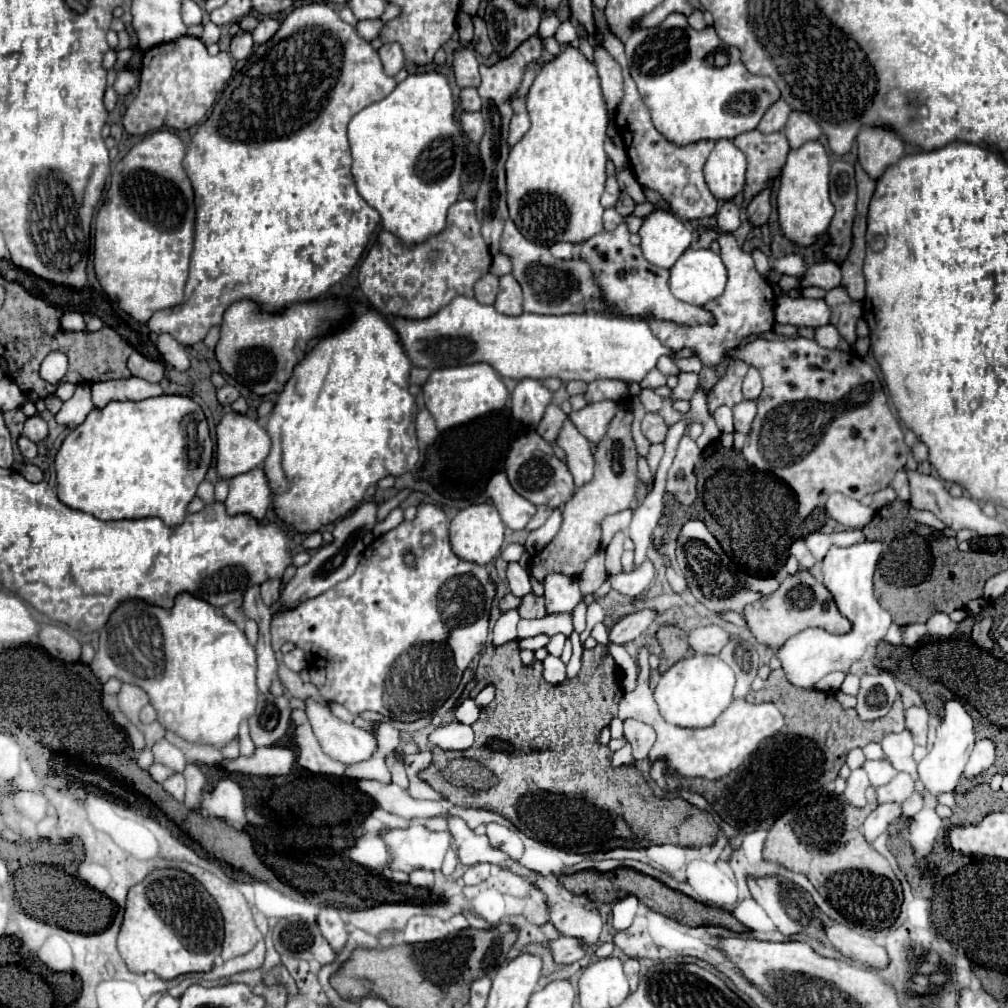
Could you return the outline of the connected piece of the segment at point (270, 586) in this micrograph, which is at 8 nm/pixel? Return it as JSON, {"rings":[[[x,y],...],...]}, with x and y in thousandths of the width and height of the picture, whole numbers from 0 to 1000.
{"rings":[[[266,574],[258,580],[260,584],[260,594],[264,600],[270,600],[272,596],[276,596],[278,592],[278,582],[280,582],[280,574]]]}

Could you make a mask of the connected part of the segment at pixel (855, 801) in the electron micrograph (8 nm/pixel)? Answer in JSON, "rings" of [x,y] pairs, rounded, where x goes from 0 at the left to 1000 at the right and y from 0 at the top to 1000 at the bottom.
{"rings":[[[857,763],[845,765],[845,769],[839,773],[839,785],[835,791],[847,799],[847,801],[857,801],[859,799],[859,783],[861,783],[861,769]]]}

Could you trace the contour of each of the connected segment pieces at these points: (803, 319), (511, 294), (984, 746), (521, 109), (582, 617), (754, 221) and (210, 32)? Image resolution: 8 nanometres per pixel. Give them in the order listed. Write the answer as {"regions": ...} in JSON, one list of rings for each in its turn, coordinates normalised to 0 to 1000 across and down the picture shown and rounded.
{"regions":[[[[782,293],[770,295],[770,320],[784,320],[790,324],[813,324],[823,320],[823,305],[817,297],[786,297]]],[[[508,273],[496,275],[496,289],[490,301],[494,311],[516,313],[518,311],[518,287]]],[[[982,733],[970,735],[964,749],[962,749],[962,753],[960,753],[956,771],[968,771],[968,769],[976,767],[978,763],[982,763],[986,759],[986,751],[988,751],[986,737]]],[[[510,98],[508,100],[508,122],[506,122],[506,136],[504,136],[504,144],[512,144],[520,134],[522,130],[526,128],[526,118],[524,118],[524,110],[522,110],[522,104],[520,104],[520,98]]],[[[575,598],[575,600],[569,604],[567,616],[569,616],[569,624],[571,624],[573,628],[577,628],[579,622],[581,622],[581,600],[579,600],[579,598]]],[[[758,188],[756,191],[752,191],[746,201],[742,203],[740,207],[740,213],[742,213],[742,219],[746,225],[754,225],[754,223],[760,223],[762,221],[762,215],[764,215],[764,189]]],[[[206,21],[206,23],[202,25],[202,33],[200,33],[198,39],[200,39],[204,45],[208,45],[208,43],[214,43],[216,37],[218,37],[218,27],[212,25],[210,21]]]]}

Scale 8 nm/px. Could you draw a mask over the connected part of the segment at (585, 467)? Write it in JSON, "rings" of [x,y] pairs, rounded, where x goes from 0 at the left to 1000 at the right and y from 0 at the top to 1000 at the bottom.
{"rings":[[[562,416],[552,434],[552,441],[562,447],[562,455],[563,455],[562,459],[569,473],[571,483],[581,481],[587,475],[587,467],[589,467],[589,451],[585,447],[585,438],[581,438],[581,434],[573,430],[569,420]]]}

